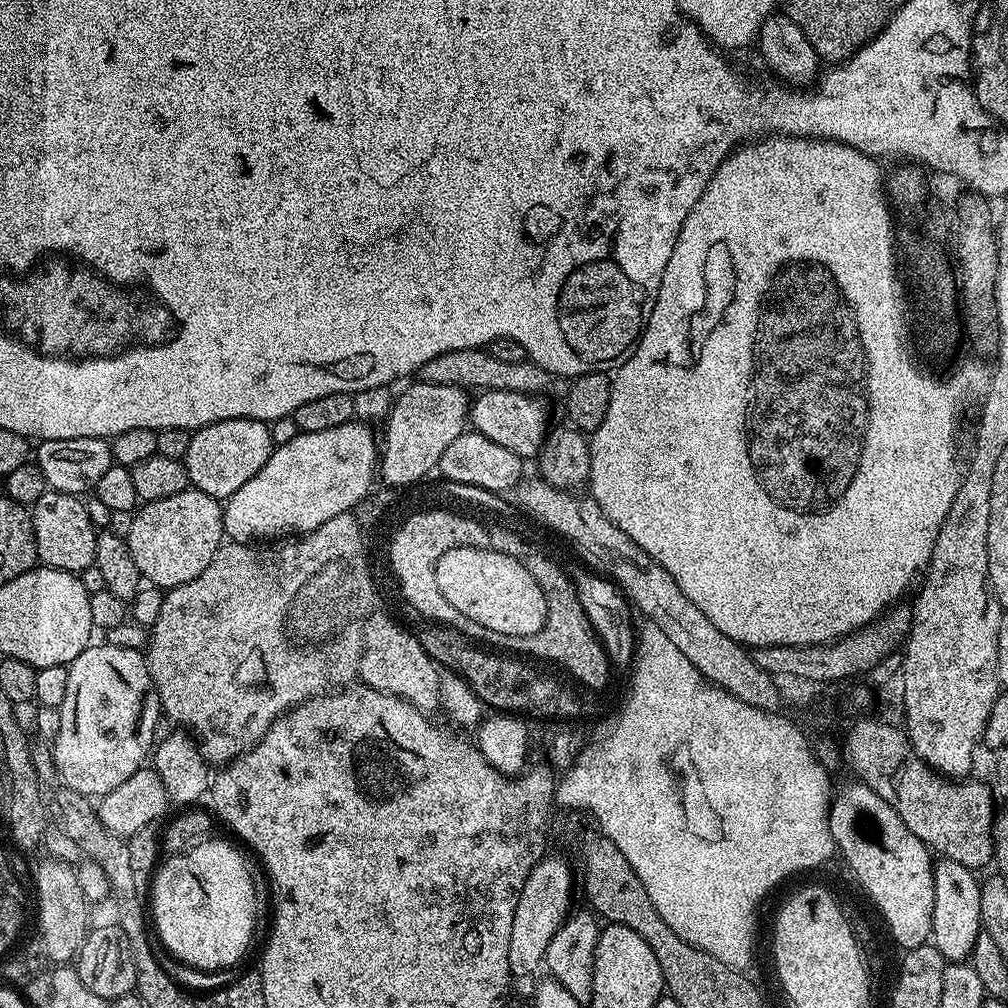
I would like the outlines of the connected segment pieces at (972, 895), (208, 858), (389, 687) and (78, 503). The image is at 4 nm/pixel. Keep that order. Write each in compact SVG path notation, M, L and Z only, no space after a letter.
M943 858L933 863L932 873L934 874L934 910L930 913L932 927L930 943L944 955L945 961L967 961L974 950L974 942L978 942L978 934L982 931L981 881L976 880L977 873L962 866L962 862Z
M209 838L203 840L201 844L196 844L193 848L186 848L183 852L179 852L177 856L167 857L157 867L150 885L150 897L152 896L152 908L150 904L150 916L156 919L156 928L154 924L154 932L160 935L160 940L165 944L167 951L175 956L184 964L189 964L195 968L204 968L207 972L213 972L219 968L231 968L239 965L239 960L248 952L248 947L252 944L252 931L256 928L256 884L252 881L252 872L248 869L248 864L244 861L244 856L235 848L235 843L227 844L224 840L216 840L217 838Z
M381 616L372 620L372 636L368 636L368 656L364 656L364 676L372 680L368 687L402 698L421 712L432 714L435 708L441 707L441 675L441 669L426 654L426 650L422 650L411 631L396 632L396 628L392 628L388 620L381 620Z
M45 490L42 498L38 498L38 502L31 505L30 511L34 526L36 558L43 567L79 574L95 564L98 530L90 522L90 514L80 496Z

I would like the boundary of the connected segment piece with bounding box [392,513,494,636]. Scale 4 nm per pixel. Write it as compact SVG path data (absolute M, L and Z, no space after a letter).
M437 513L433 516L419 516L409 520L403 532L396 536L396 548L392 548L392 560L396 560L396 572L399 573L400 584L407 592L409 600L418 604L420 612L425 613L427 621L448 624L460 624L464 632L472 632L472 636L492 636L494 630L484 632L486 626L478 626L478 622L470 622L470 618L460 616L454 606L442 598L442 590L438 590L438 558L451 548L473 548L475 544L485 544L484 531L481 531L469 520L457 519L456 516Z

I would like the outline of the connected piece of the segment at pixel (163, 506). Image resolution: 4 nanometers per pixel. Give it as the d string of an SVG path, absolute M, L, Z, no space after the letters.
M189 486L183 492L170 494L170 498L141 503L135 509L126 539L140 575L149 585L165 590L177 588L190 578L198 578L210 566L210 558L225 539L224 509L221 501Z

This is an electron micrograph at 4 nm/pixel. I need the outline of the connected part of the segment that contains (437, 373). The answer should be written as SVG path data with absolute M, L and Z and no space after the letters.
M467 348L450 350L446 354L438 354L438 358L430 358L430 362L420 368L418 380L422 384L458 386L465 390L476 388L475 390L510 390L540 394L548 380L550 381L550 374L529 359L522 362L498 362L498 358L491 356L484 348Z

